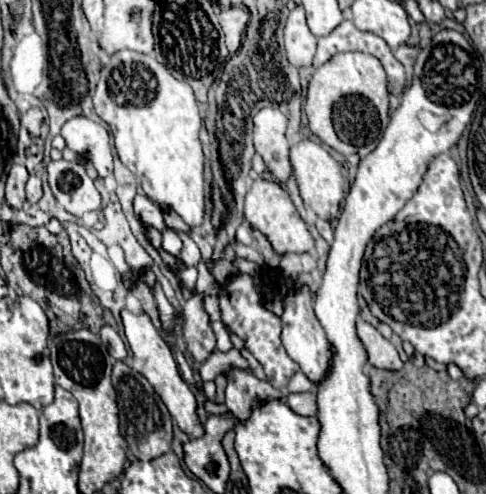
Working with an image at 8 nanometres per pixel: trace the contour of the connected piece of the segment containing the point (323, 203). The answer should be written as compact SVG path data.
M300 140L298 144L290 146L290 164L294 178L298 182L300 196L308 208L312 208L320 218L332 220L340 216L340 202L344 198L344 178L340 164L316 142Z

